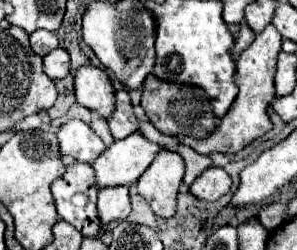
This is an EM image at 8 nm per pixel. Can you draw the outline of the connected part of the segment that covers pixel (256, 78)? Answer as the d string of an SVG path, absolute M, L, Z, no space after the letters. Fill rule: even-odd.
M267 26L261 34L257 34L255 42L241 52L235 68L235 84L239 88L239 94L235 102L231 104L229 112L219 120L219 126L205 138L189 138L189 136L175 136L179 144L191 146L199 154L211 154L211 152L221 152L221 154L237 154L245 146L249 146L253 140L261 138L263 134L273 130L273 124L267 116L267 108L271 100L275 98L275 88L273 88L273 76L275 76L275 66L277 66L277 54L281 50L281 34L275 30L275 26Z

